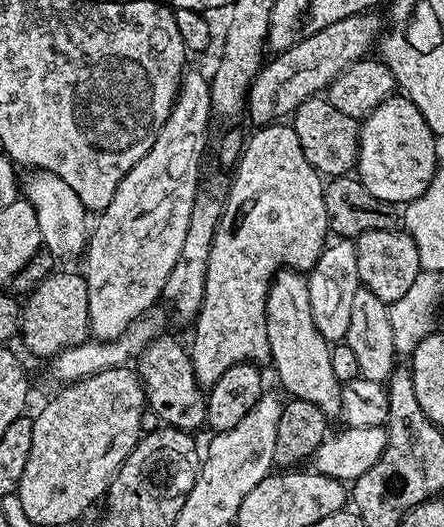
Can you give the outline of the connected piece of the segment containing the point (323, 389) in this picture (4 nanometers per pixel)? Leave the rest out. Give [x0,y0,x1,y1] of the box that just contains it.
[266,268,342,420]

